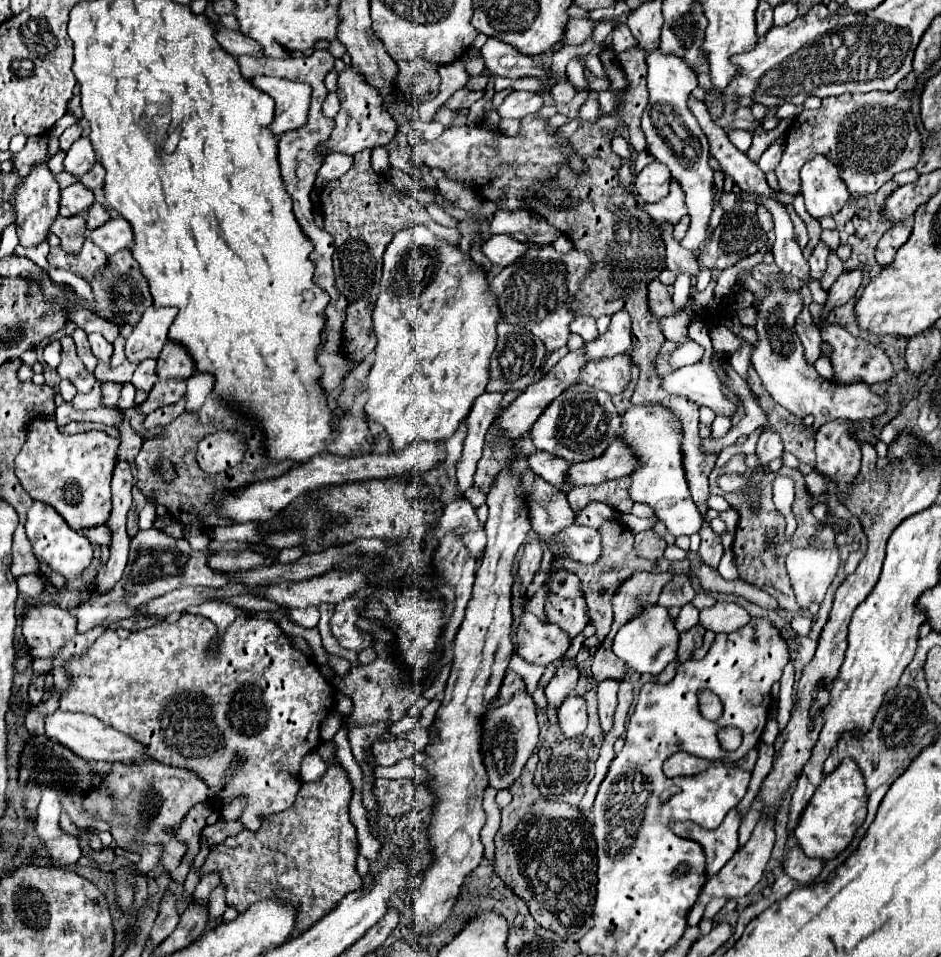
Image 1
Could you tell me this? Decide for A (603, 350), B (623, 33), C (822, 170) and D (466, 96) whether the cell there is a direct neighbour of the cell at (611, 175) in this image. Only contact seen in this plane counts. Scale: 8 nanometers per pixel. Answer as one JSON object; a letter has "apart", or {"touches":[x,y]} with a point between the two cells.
{"A":{"touches":[630,325]},"B":{"touches":[626,49]},"C":"apart","D":"apart"}

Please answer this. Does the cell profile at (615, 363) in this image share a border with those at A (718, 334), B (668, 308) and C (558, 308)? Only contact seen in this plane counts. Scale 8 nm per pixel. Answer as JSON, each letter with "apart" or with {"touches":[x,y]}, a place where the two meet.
{"A":"apart","B":"apart","C":"apart"}

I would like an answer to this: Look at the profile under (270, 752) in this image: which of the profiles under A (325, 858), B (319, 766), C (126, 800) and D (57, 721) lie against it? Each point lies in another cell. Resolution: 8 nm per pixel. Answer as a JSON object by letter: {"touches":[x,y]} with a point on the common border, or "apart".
{"A":{"touches":[289,806]},"B":{"touches":[300,765]},"C":{"touches":[185,769]},"D":{"touches":[108,725]}}

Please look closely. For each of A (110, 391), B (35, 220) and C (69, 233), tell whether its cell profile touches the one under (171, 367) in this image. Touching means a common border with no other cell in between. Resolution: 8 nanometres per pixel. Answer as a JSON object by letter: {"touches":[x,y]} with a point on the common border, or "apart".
{"A":"apart","B":"apart","C":"apart"}

